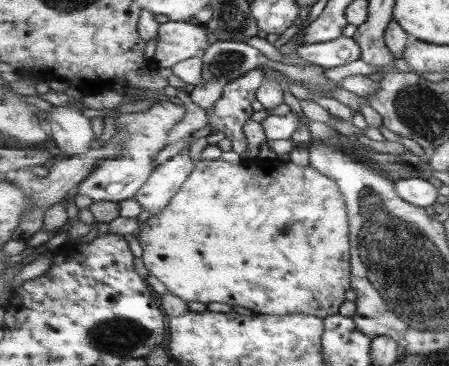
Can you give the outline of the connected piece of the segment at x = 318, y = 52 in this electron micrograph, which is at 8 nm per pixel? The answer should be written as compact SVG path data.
M345 35L319 43L308 43L296 50L302 60L307 60L324 68L338 68L362 59L362 47L355 37Z

